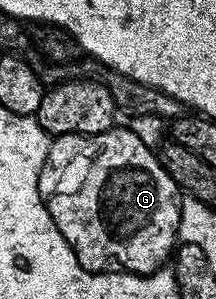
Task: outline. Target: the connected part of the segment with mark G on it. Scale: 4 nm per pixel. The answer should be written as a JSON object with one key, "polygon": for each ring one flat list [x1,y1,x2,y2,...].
{"polygon":[[122,126,92,136,74,132,54,137,39,175,39,193,57,230,61,230,65,242,77,254,77,262,90,272,122,270,148,276,168,263,176,247,181,207,179,187,169,178,153,148,137,133]]}

